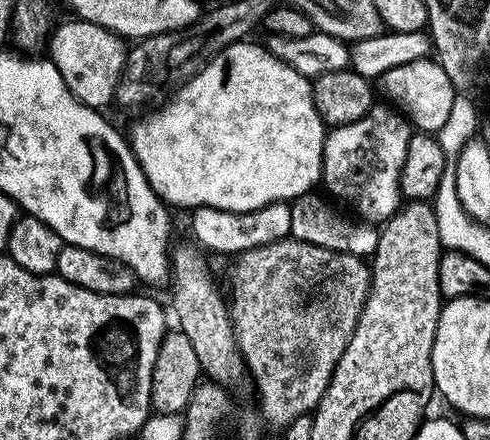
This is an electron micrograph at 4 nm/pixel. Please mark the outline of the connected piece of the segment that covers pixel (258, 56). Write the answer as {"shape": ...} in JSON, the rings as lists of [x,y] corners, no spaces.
{"shape":[[[252,40],[235,42],[225,47],[222,51],[204,62],[194,75],[188,78],[178,88],[179,91],[164,104],[160,110],[139,118],[131,126],[129,141],[131,153],[143,169],[143,174],[149,180],[153,192],[168,207],[180,206],[186,212],[194,212],[199,206],[209,208],[221,208],[225,212],[253,212],[265,208],[274,202],[291,202],[303,194],[310,194],[320,185],[323,176],[323,139],[325,137],[325,123],[313,104],[313,92],[311,82],[301,72],[289,68],[281,60],[277,60],[267,51],[266,45],[259,46]]]}

